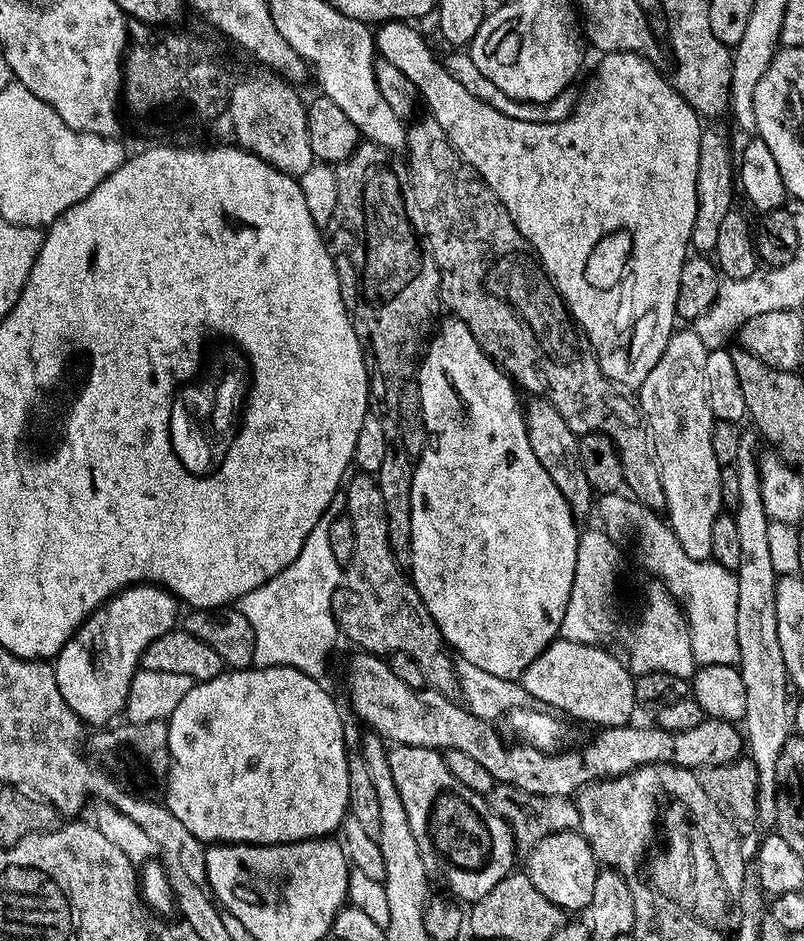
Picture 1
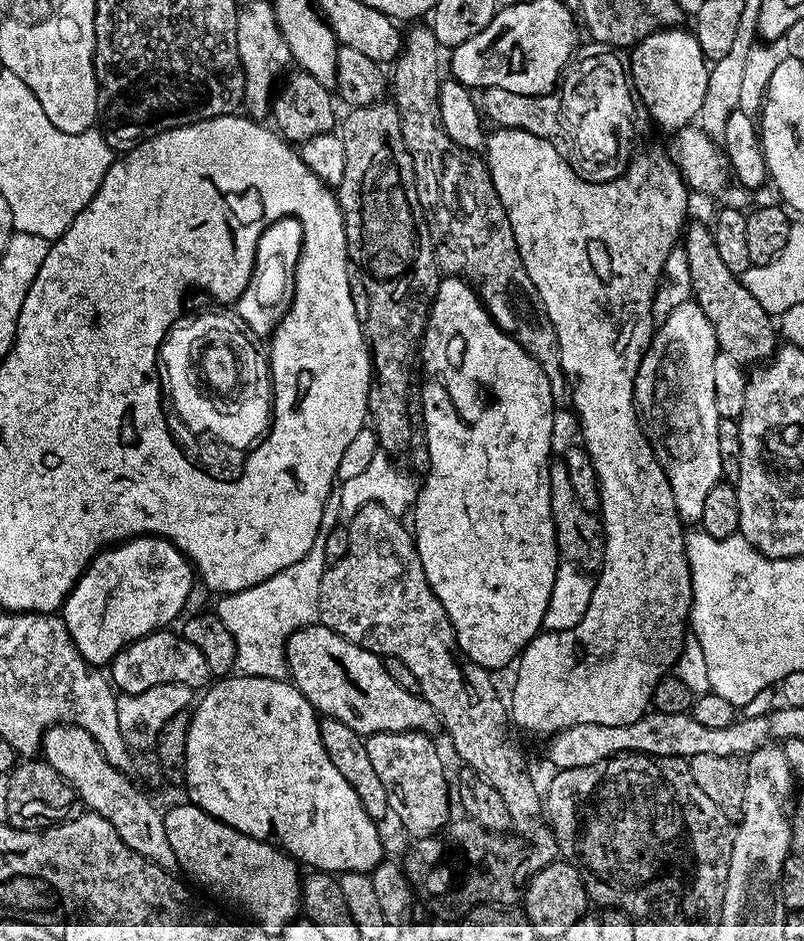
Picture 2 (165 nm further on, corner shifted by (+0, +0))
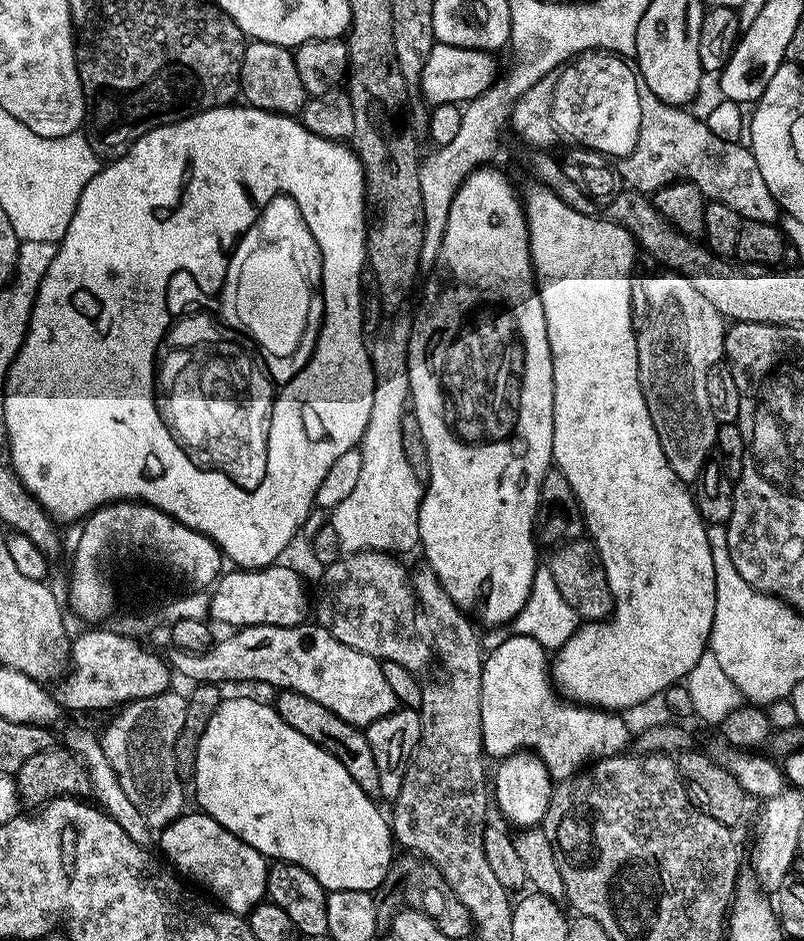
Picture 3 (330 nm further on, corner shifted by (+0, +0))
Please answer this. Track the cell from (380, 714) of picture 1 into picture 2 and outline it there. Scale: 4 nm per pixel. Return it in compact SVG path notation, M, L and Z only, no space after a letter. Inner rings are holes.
M317 622L315 624L309 624L307 628L299 628L299 630L288 639L286 655L288 657L288 676L290 677L291 683L295 684L298 691L312 703L317 713L319 713L321 717L330 720L346 722L346 726L350 726L350 730L359 732L360 735L365 738L374 735L376 732L426 732L432 734L440 728L440 720L436 717L436 711L432 709L430 702L426 702L423 696L410 693L401 686L398 686L384 669L384 661L381 657L377 656L375 652L368 652L362 646L358 646L338 634L334 634L334 630L330 630L325 624Z

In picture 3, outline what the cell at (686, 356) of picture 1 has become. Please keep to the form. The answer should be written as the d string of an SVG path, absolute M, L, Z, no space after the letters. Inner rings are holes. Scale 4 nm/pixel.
M671 270L661 271L661 276L652 276L644 284L642 295L648 300L647 319L639 325L636 345L638 346L638 370L640 371L640 385L642 386L642 394L646 398L646 406L650 410L650 418L654 430L658 430L658 442L662 442L662 450L666 454L666 458L670 462L670 466L674 470L674 474L678 474L678 478L685 482L695 482L700 476L700 471L708 463L713 455L716 447L716 430L717 423L714 414L710 410L710 398L706 395L706 374L710 374L710 366L721 363L724 355L724 333L726 331L726 320L720 315L718 310L710 304L709 299L701 295L697 288L693 287L693 283L689 278L681 276L677 272Z

